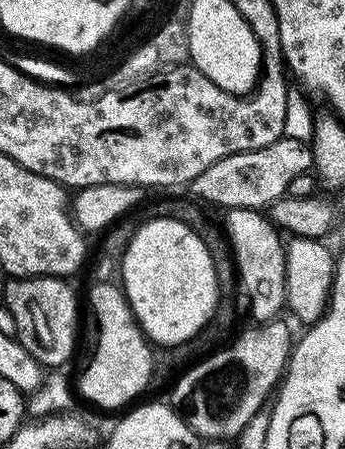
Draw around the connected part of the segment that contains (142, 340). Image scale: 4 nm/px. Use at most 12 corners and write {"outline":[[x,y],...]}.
{"outline":[[97,281],[77,391],[105,409],[150,386],[153,349],[122,288]]}

